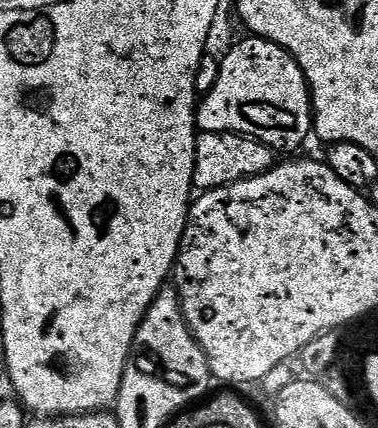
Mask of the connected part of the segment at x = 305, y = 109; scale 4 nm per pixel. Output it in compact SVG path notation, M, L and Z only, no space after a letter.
M247 35L247 40L242 40L227 56L221 57L222 65L220 74L216 78L216 86L208 90L202 97L198 106L198 126L203 132L238 132L241 136L251 136L260 142L264 142L268 147L273 148L275 153L290 154L293 148L298 148L306 139L311 139L314 126L314 104L310 101L310 87L306 81L306 75L300 70L296 58L288 50L284 50L276 42L265 40L263 36Z

